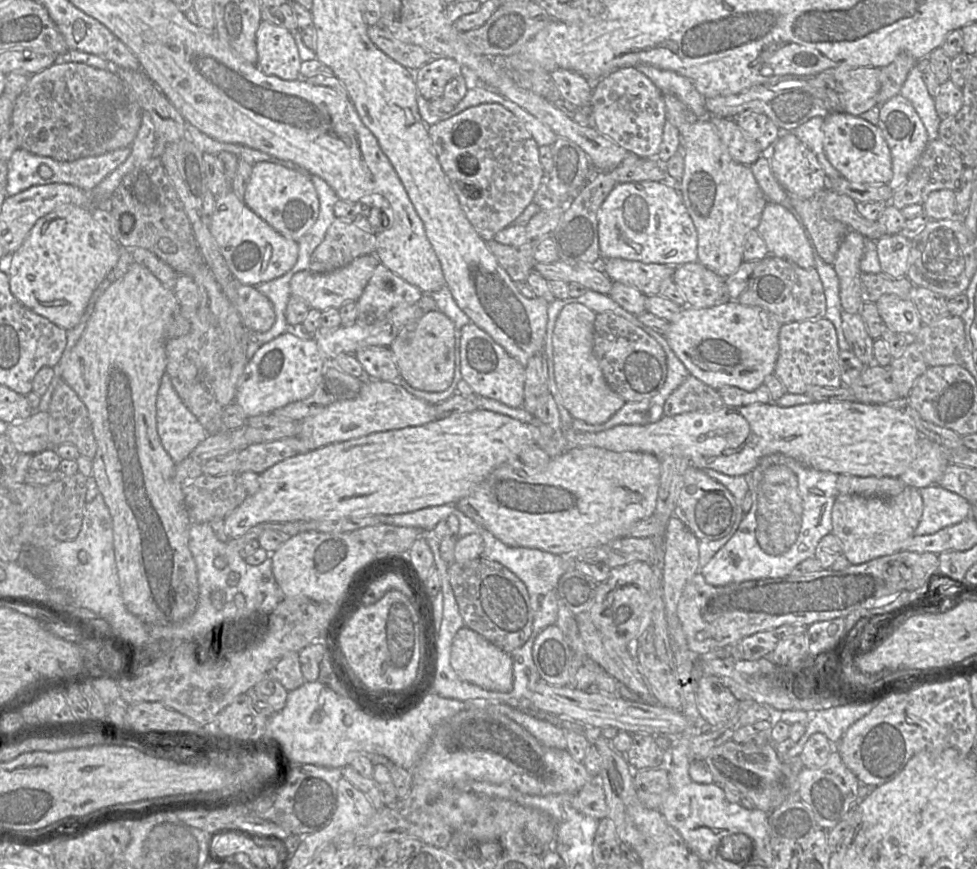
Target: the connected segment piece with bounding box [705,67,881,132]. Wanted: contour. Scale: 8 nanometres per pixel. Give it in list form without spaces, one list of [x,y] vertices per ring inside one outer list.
[[[877,67],[831,68],[815,75],[786,75],[776,83],[756,85],[752,88],[726,96],[705,98],[705,107],[711,116],[734,118],[741,112],[753,111],[766,115],[781,132],[791,132],[813,117],[827,117],[833,113],[848,113],[860,116],[877,105],[877,96],[881,88],[881,70]]]

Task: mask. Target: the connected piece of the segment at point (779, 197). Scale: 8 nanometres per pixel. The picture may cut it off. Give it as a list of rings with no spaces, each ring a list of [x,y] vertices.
[[[770,145],[758,160],[749,166],[768,202],[778,203],[793,212],[792,196],[779,184],[771,170],[772,153]]]

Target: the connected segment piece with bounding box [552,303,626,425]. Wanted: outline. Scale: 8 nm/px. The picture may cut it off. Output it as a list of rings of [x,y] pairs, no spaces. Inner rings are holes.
[[[579,303],[566,305],[558,315],[552,335],[553,371],[562,404],[573,419],[590,425],[608,421],[626,402],[607,384],[593,353],[596,313]]]

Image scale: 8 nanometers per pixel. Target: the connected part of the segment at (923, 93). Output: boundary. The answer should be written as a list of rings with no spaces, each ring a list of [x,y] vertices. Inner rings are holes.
[[[917,67],[909,72],[900,94],[908,99],[917,111],[927,130],[929,142],[938,139],[942,120],[936,112],[934,97],[928,92]]]

